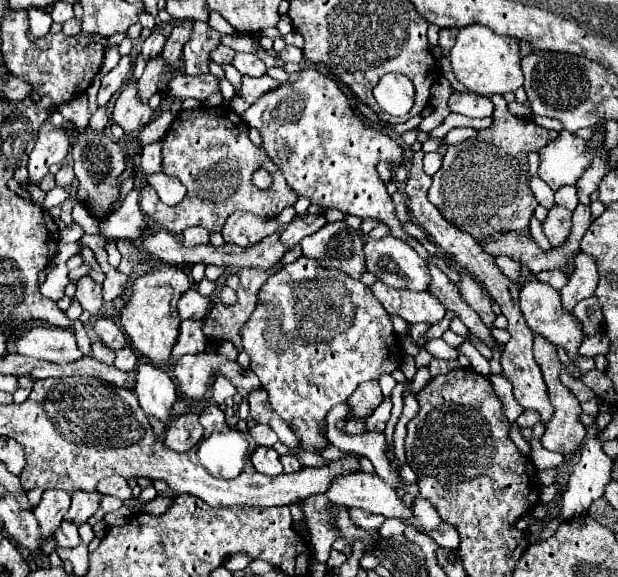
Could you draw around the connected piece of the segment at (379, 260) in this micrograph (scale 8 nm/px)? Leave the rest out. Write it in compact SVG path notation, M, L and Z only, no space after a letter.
M388 235L382 239L368 237L364 241L366 267L380 281L394 289L426 291L430 285L430 271L426 261L400 239Z

